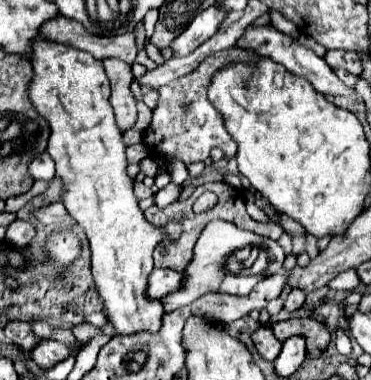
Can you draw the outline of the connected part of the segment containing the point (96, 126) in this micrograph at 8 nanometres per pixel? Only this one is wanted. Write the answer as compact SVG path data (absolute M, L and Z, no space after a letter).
M38 40L34 42L32 68L34 68L34 80L30 86L30 98L32 104L36 104L36 110L48 120L52 128L48 140L48 154L56 162L56 178L62 180L60 202L66 206L68 214L84 228L88 236L92 248L94 282L104 300L104 306L108 308L110 322L114 330L120 334L132 334L140 330L156 332L162 326L164 306L158 300L150 300L144 294L144 284L148 282L148 274L154 268L152 266L154 248L164 240L176 242L182 234L182 226L178 222L176 224L172 222L170 226L158 228L144 218L138 206L138 198L134 194L134 178L130 178L126 172L128 166L126 144L122 140L122 132L116 126L114 112L108 102L110 82L102 62L92 58L92 54L76 50L72 46L56 44L50 40Z

